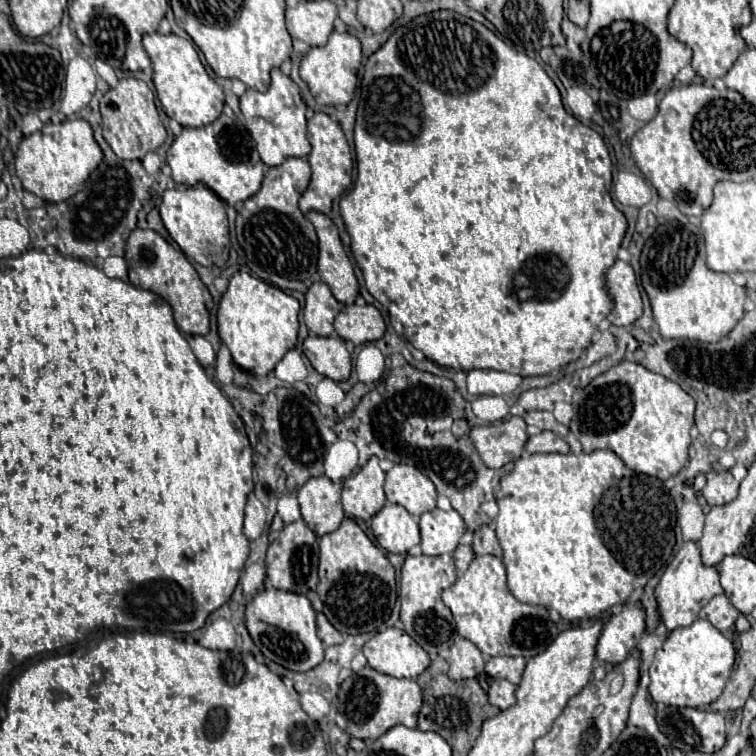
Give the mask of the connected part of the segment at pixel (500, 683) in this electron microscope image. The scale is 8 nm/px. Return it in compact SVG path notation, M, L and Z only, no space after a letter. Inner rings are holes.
M494 679L488 689L488 697L490 697L492 705L496 705L504 711L516 703L516 685L506 679Z

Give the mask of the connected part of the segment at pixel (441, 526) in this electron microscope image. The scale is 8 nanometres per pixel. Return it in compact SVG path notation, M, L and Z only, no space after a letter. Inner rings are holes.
M434 509L420 517L420 535L422 535L422 553L424 555L452 555L460 543L460 537L466 533L464 519L452 509L442 511Z

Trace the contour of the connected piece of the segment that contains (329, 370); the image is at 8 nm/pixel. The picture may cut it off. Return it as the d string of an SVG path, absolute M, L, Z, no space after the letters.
M310 335L304 341L304 355L320 375L332 381L346 381L350 377L352 357L346 349L346 341L338 335Z

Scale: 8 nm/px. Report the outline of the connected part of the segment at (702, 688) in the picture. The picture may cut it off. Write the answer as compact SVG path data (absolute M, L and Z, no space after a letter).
M696 619L692 625L672 631L656 651L656 661L650 667L650 697L668 707L706 707L720 697L734 661L734 645L712 623Z

